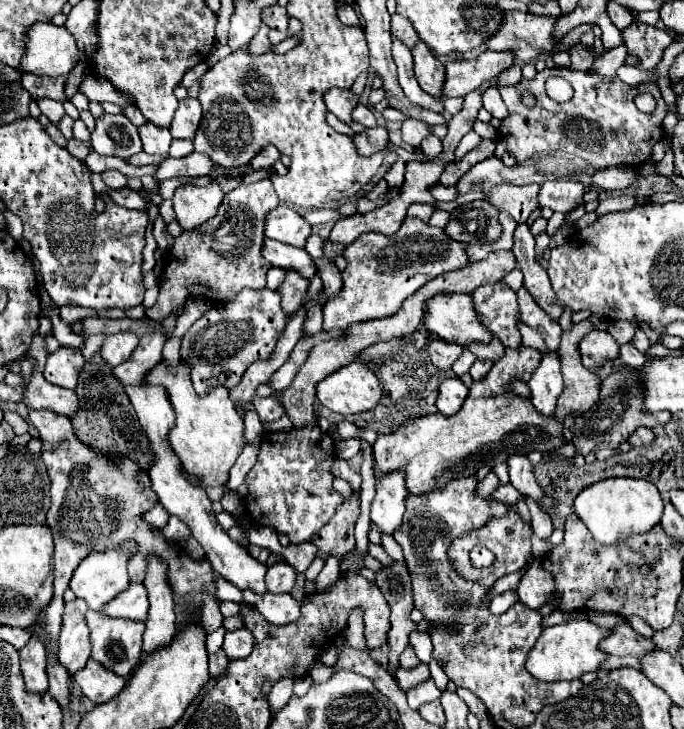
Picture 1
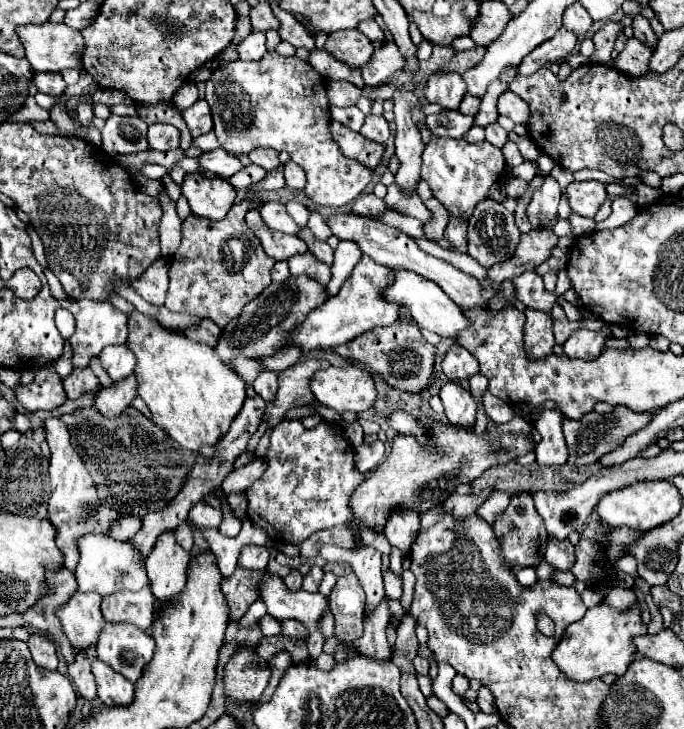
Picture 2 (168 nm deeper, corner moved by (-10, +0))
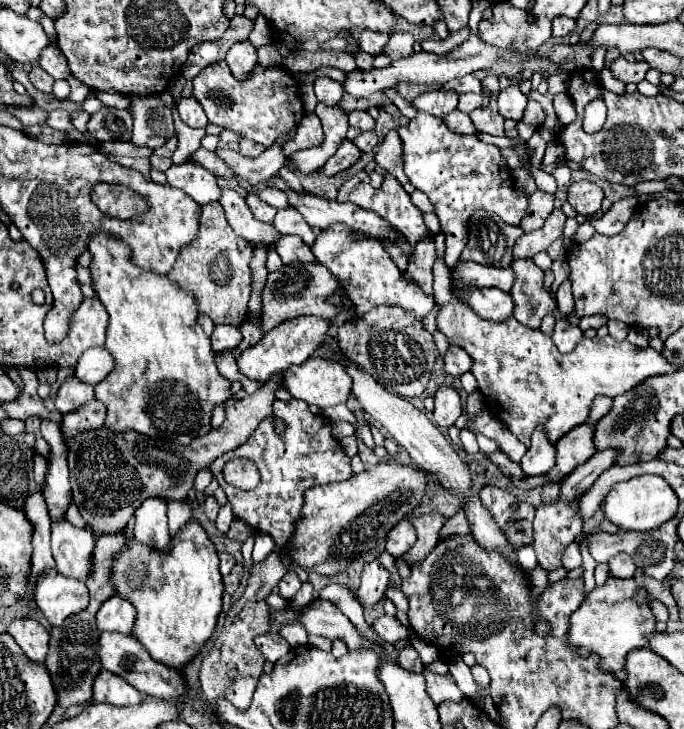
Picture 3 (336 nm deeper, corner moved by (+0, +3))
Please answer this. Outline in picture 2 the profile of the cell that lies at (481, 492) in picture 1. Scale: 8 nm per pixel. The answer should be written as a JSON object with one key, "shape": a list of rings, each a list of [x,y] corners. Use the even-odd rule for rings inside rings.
{"shape":[[[483,488],[479,494],[469,494],[469,496],[461,496],[461,494],[451,494],[445,504],[443,504],[443,510],[445,512],[451,512],[453,516],[469,516],[473,514],[487,498],[489,494],[493,494],[495,488]]]}

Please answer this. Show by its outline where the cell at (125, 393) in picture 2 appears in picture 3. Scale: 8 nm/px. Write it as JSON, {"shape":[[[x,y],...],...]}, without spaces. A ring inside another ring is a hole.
{"shape":[[[91,401],[87,405],[83,405],[81,409],[63,415],[61,433],[63,433],[65,445],[69,445],[69,441],[83,431],[99,429],[103,425],[103,421],[105,421],[105,407],[97,401]]]}

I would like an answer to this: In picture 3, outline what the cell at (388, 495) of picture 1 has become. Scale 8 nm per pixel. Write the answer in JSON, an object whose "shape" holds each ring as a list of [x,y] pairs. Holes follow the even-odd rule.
{"shape":[[[401,521],[401,523],[397,523],[391,531],[389,531],[389,535],[387,535],[387,553],[389,555],[393,555],[395,559],[397,557],[401,557],[409,547],[413,547],[413,543],[415,543],[415,527],[409,523],[409,521]]]}

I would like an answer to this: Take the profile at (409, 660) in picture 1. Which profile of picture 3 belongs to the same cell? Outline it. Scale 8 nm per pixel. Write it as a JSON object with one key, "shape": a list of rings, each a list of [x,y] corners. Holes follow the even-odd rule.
{"shape":[[[411,645],[399,653],[399,659],[397,659],[397,661],[399,661],[399,665],[401,665],[403,669],[407,669],[407,671],[413,671],[413,673],[421,673],[421,671],[423,671],[423,663],[421,663],[417,651],[415,651]]]}

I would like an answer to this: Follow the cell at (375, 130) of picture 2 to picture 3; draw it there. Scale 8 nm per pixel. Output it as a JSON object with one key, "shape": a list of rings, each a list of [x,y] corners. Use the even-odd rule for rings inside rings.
{"shape":[[[363,131],[357,139],[355,139],[355,145],[359,147],[361,153],[371,153],[375,147],[377,147],[377,135],[375,131]]]}

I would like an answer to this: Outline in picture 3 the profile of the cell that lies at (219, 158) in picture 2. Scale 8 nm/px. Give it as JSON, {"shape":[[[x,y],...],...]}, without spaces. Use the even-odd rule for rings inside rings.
{"shape":[[[279,143],[267,147],[267,149],[265,149],[259,157],[255,157],[255,159],[243,157],[243,155],[239,155],[237,151],[227,149],[227,147],[219,147],[215,153],[217,153],[229,167],[233,167],[239,177],[247,179],[251,185],[259,185],[261,181],[271,179],[273,175],[279,173],[279,169],[281,169],[281,167],[285,165],[285,161],[287,161],[287,155],[283,153],[283,147],[281,147]]]}

